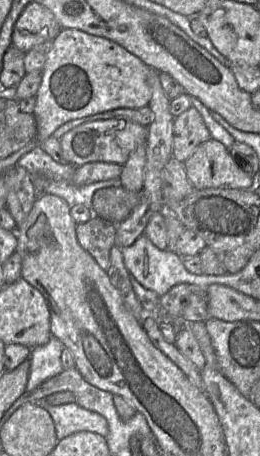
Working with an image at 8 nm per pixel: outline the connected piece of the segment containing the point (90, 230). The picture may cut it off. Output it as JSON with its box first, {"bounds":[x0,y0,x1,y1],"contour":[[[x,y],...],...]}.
{"bounds":[76,215,117,272],"contour":[[[95,215],[89,221],[78,224],[76,227],[79,244],[106,272],[110,267],[111,249],[116,245],[116,233],[117,225]]]}

